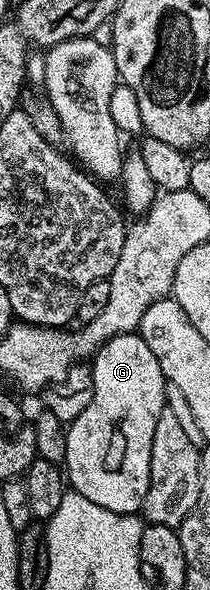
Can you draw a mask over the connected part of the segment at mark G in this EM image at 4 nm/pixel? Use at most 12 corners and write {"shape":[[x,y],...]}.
{"shape":[[136,332],[91,357],[67,425],[71,491],[143,509],[166,381]]}

